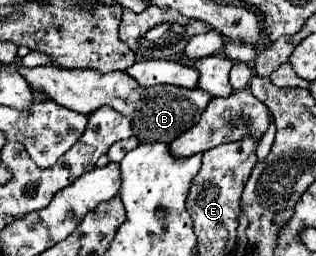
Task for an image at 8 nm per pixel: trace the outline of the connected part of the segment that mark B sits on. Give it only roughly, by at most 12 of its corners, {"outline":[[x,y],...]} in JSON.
{"outline":[[16,70],[34,92],[90,114],[132,118],[140,144],[172,142],[210,94],[140,86],[126,72]]}

